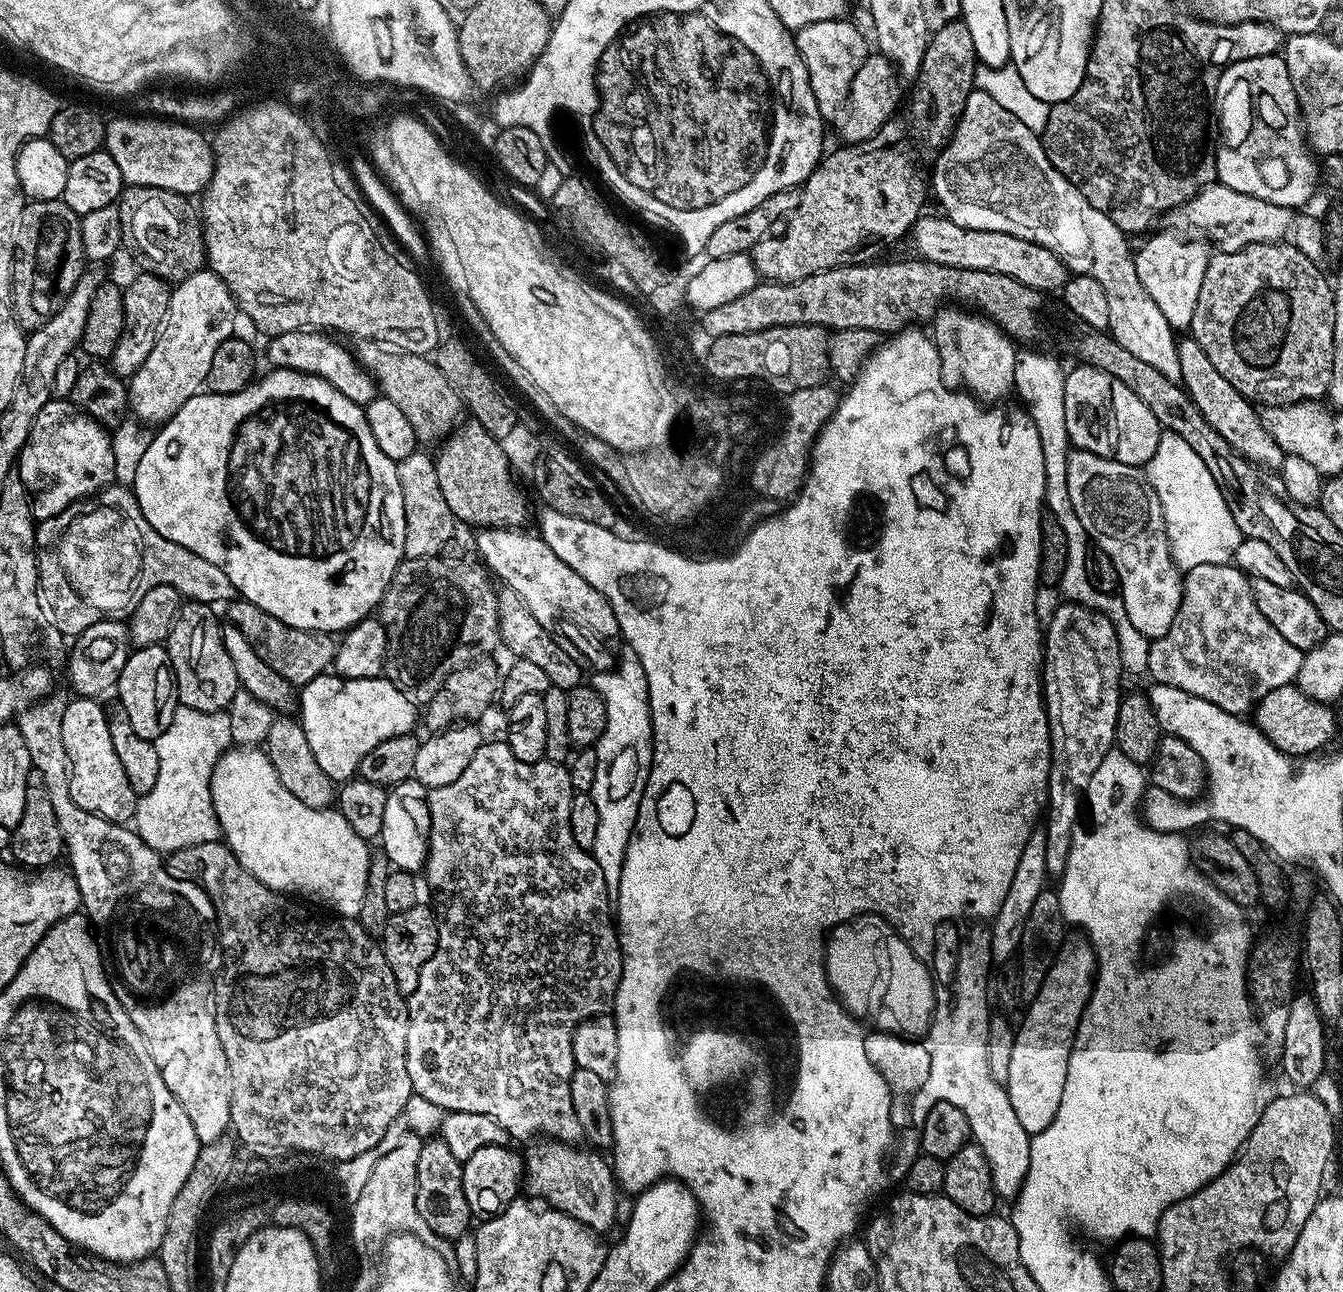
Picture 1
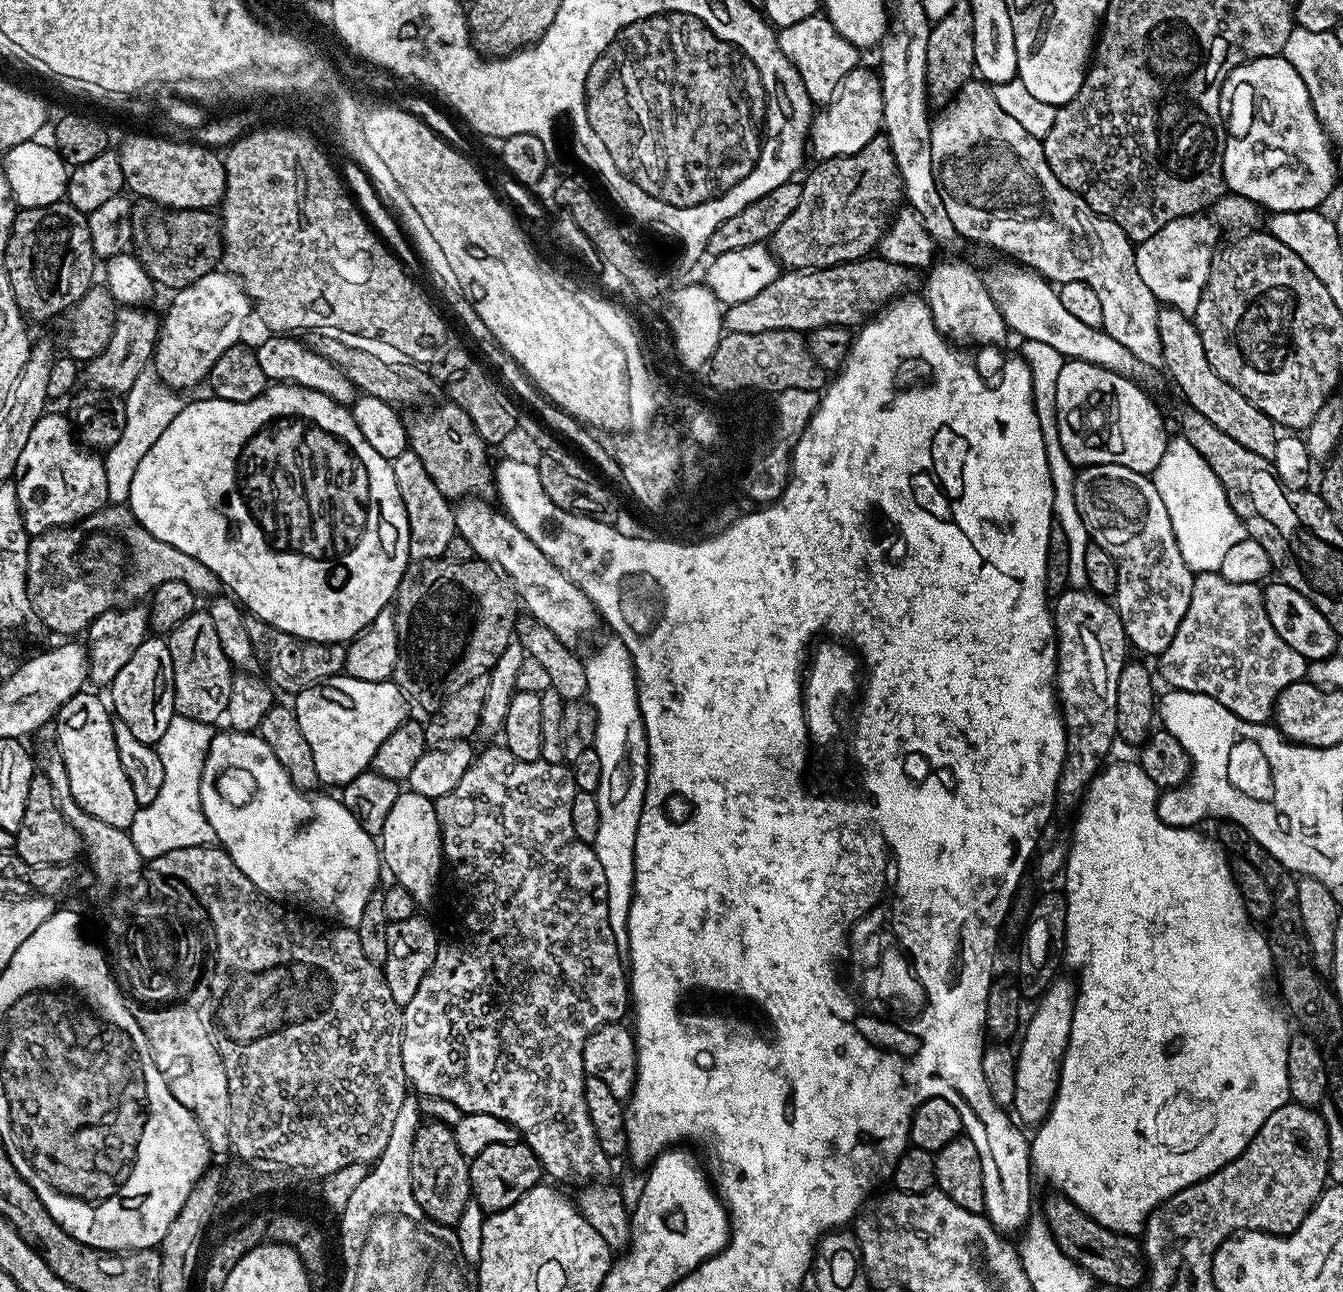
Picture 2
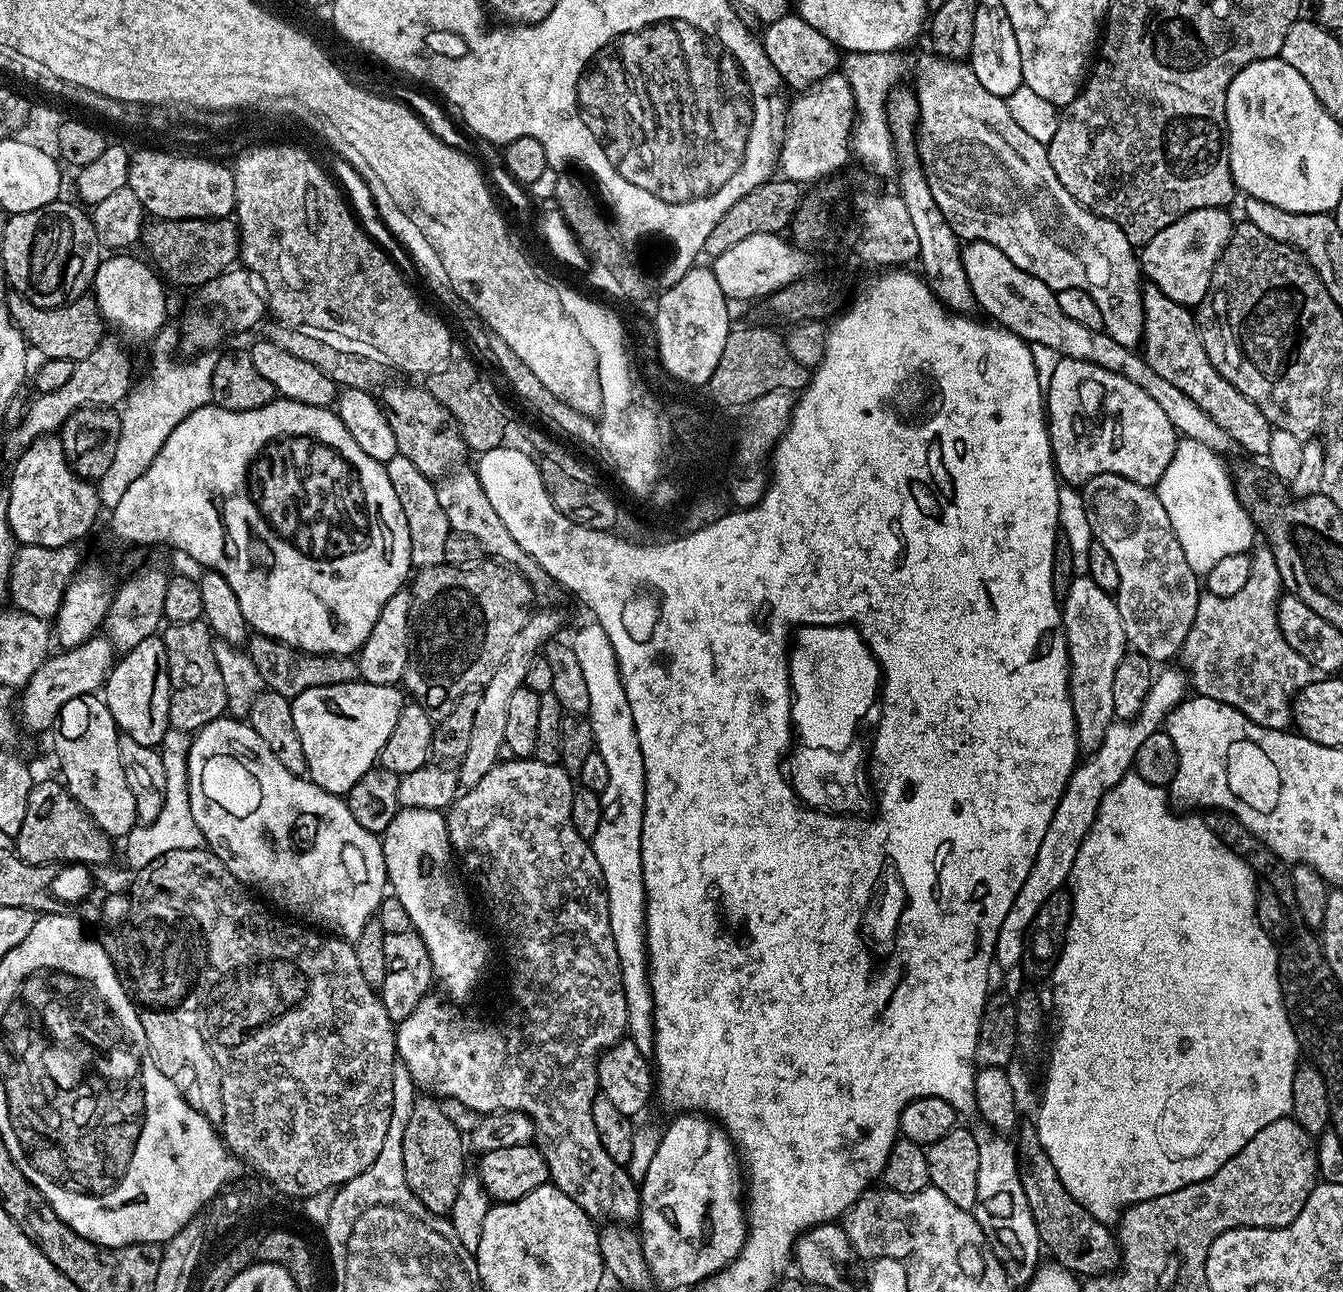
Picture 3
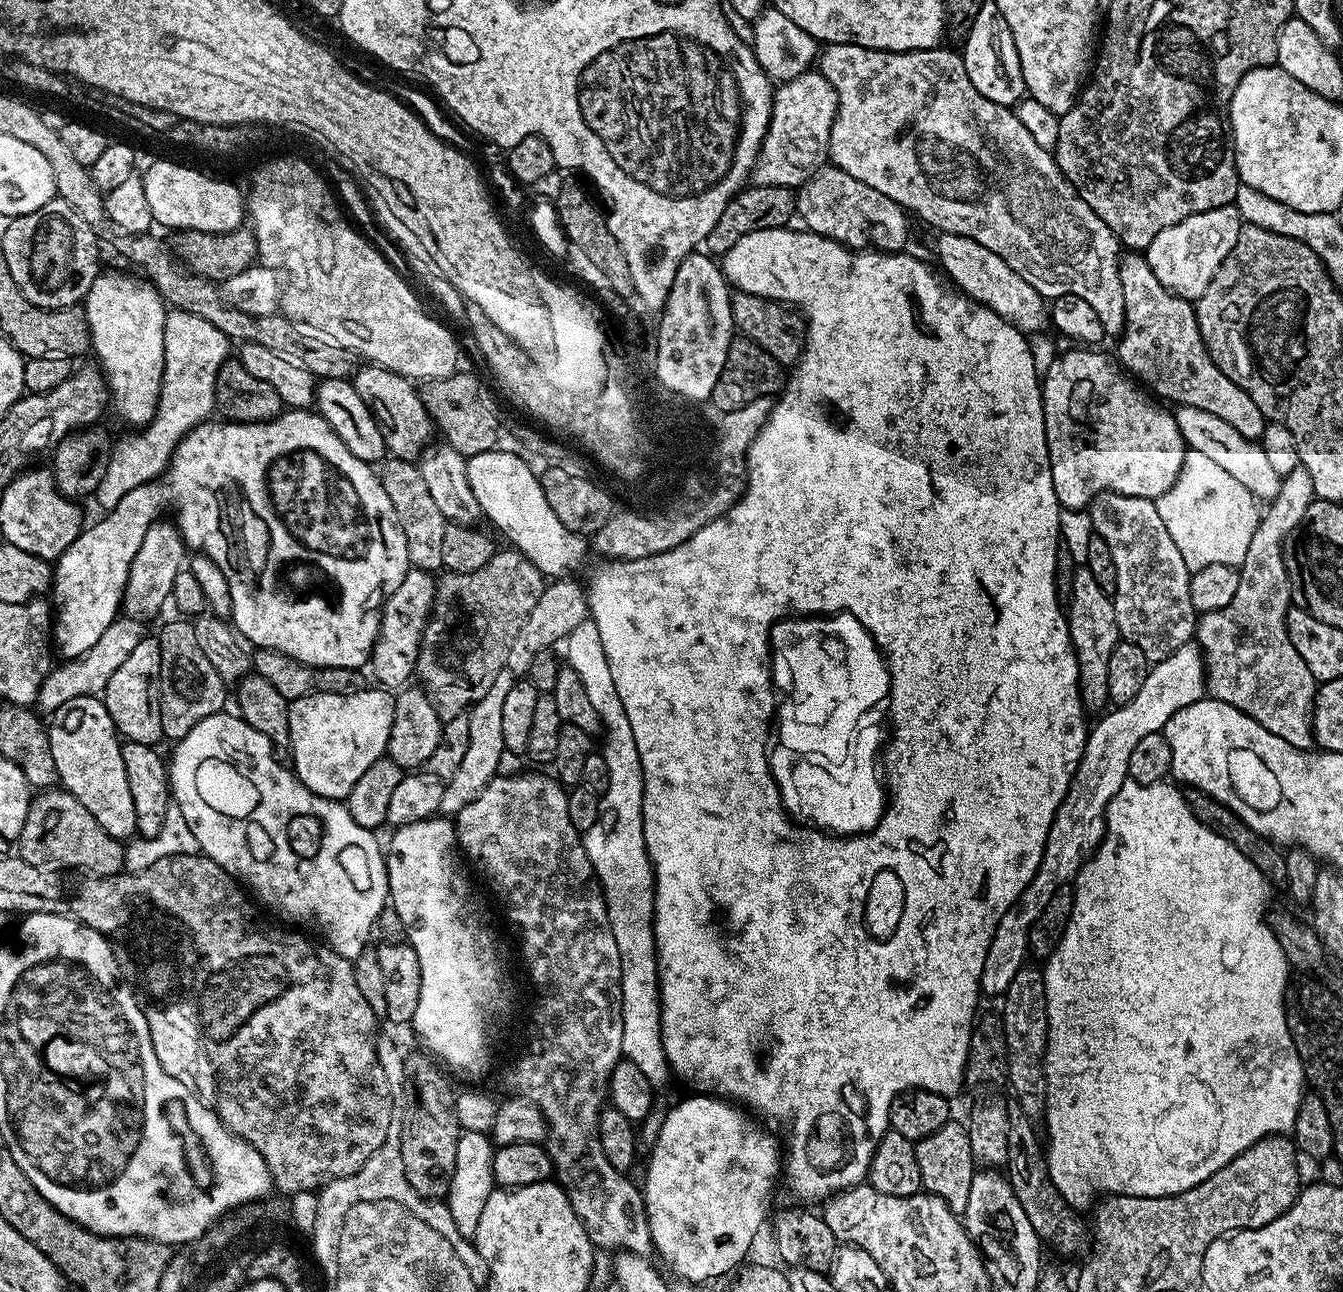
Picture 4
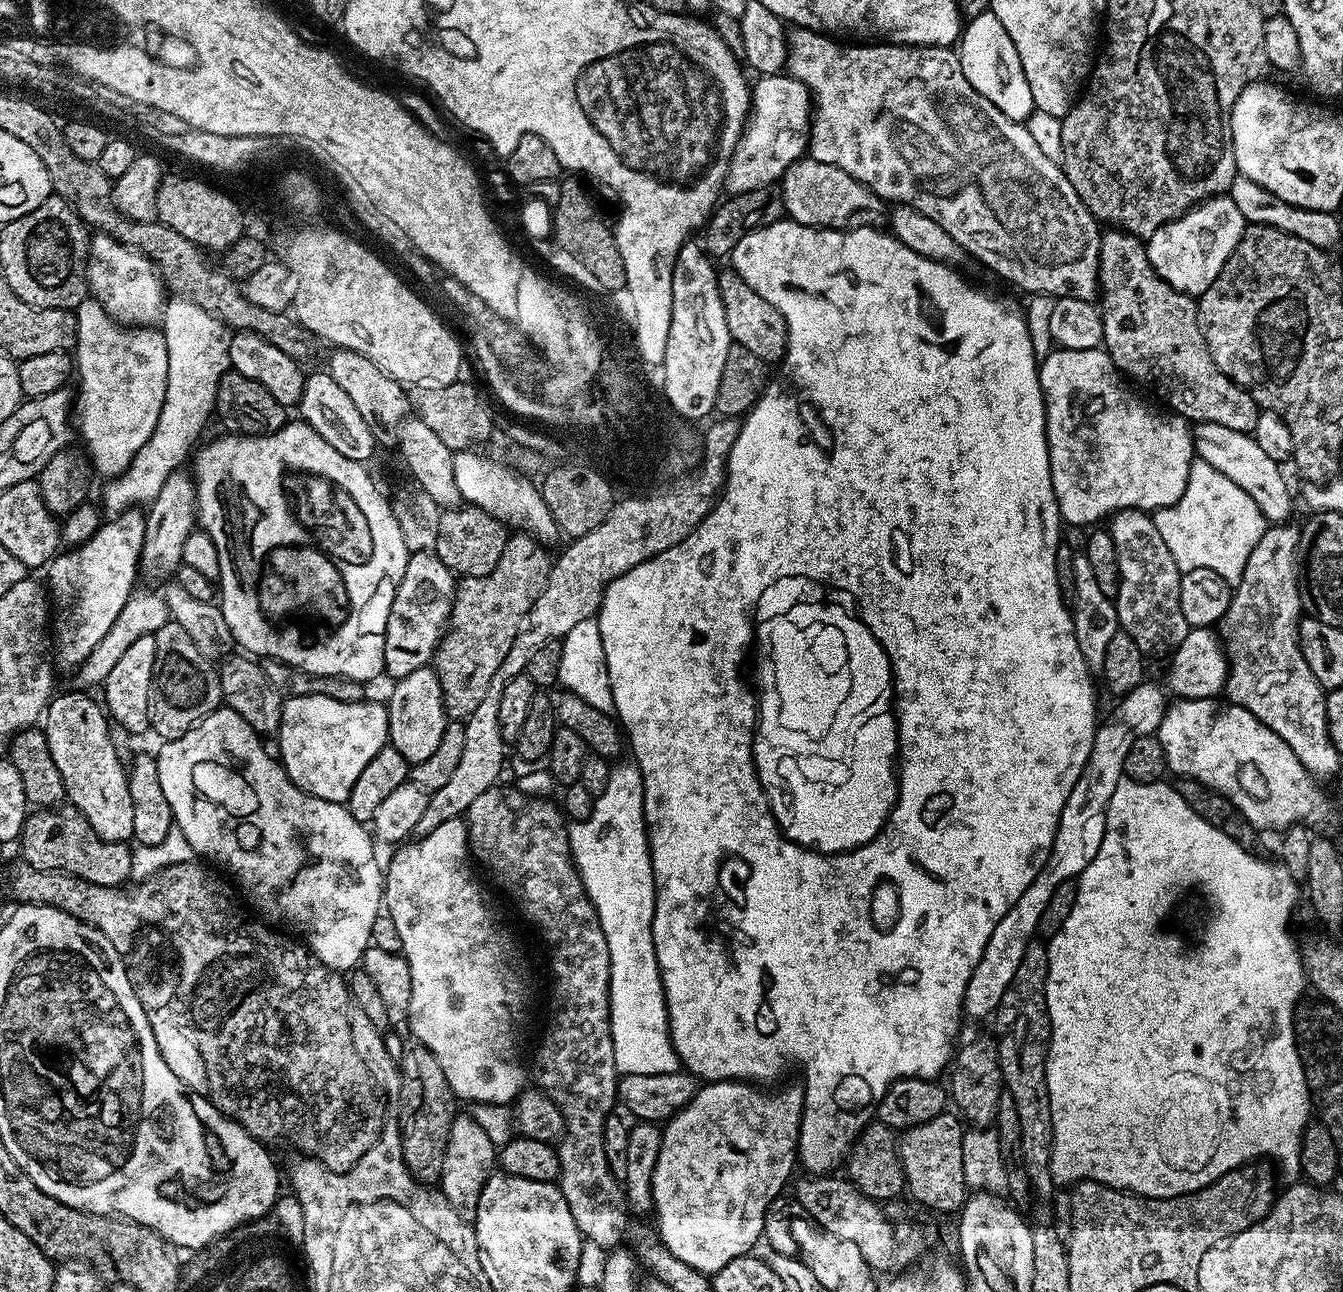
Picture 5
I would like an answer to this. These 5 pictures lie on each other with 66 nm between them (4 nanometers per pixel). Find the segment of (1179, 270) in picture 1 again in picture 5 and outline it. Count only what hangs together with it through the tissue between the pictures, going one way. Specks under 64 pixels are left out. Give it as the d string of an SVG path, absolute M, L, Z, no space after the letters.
M1231 195L1214 196L1147 237L1148 257L1156 275L1161 276L1171 288L1198 298L1212 285L1214 278L1218 278L1230 254L1234 254L1245 227L1246 222L1238 206L1234 206Z

